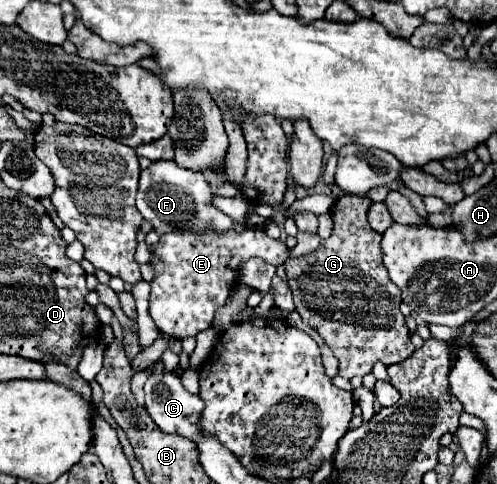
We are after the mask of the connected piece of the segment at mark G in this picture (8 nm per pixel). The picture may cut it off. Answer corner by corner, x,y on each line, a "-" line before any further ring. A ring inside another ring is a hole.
345,195
341,197
331,209
333,217
333,233
329,239
323,239
321,245
303,257
289,257
285,261
287,269
287,281
293,291
295,311
301,315
301,319
311,325
325,343
333,349
335,357
339,359
339,375
345,379
351,379
355,375
365,377
371,373
373,365
381,361
385,367
393,363
401,363
407,359
415,347
409,341
409,331
403,319
403,313
399,311
401,305
401,291
397,285
389,279
387,267
381,261
381,235
369,227
367,211
371,207
369,197
357,197
357,195

